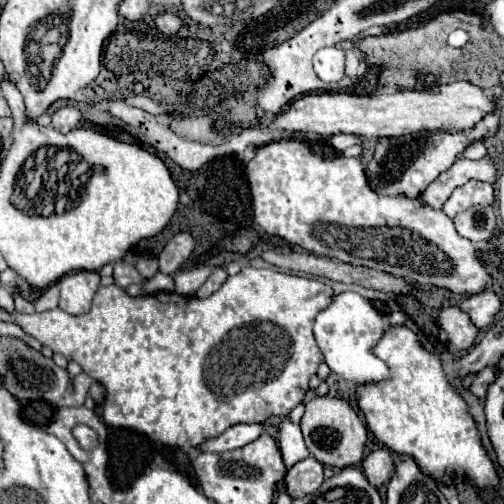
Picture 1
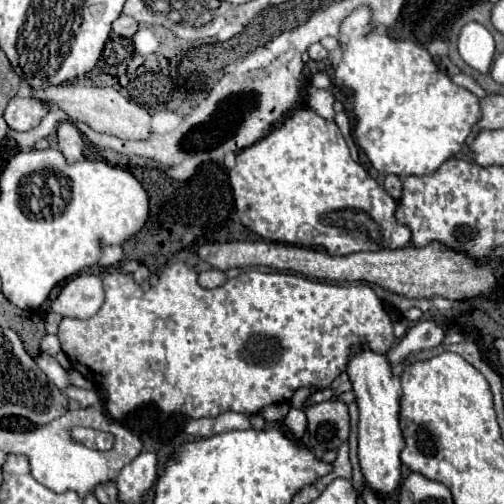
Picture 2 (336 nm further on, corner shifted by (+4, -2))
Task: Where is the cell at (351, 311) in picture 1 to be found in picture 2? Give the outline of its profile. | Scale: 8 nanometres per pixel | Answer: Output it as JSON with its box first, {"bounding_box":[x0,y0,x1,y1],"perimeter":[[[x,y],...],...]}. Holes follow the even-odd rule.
{"bounding_box":[348,351,404,501],"perimeter":[[[358,351],[352,355],[348,365],[348,375],[352,379],[352,389],[356,393],[356,403],[360,409],[358,423],[358,461],[366,481],[366,487],[374,491],[382,501],[392,497],[400,487],[400,451],[404,449],[402,429],[400,429],[400,379],[392,375],[384,355],[372,351]]]}

